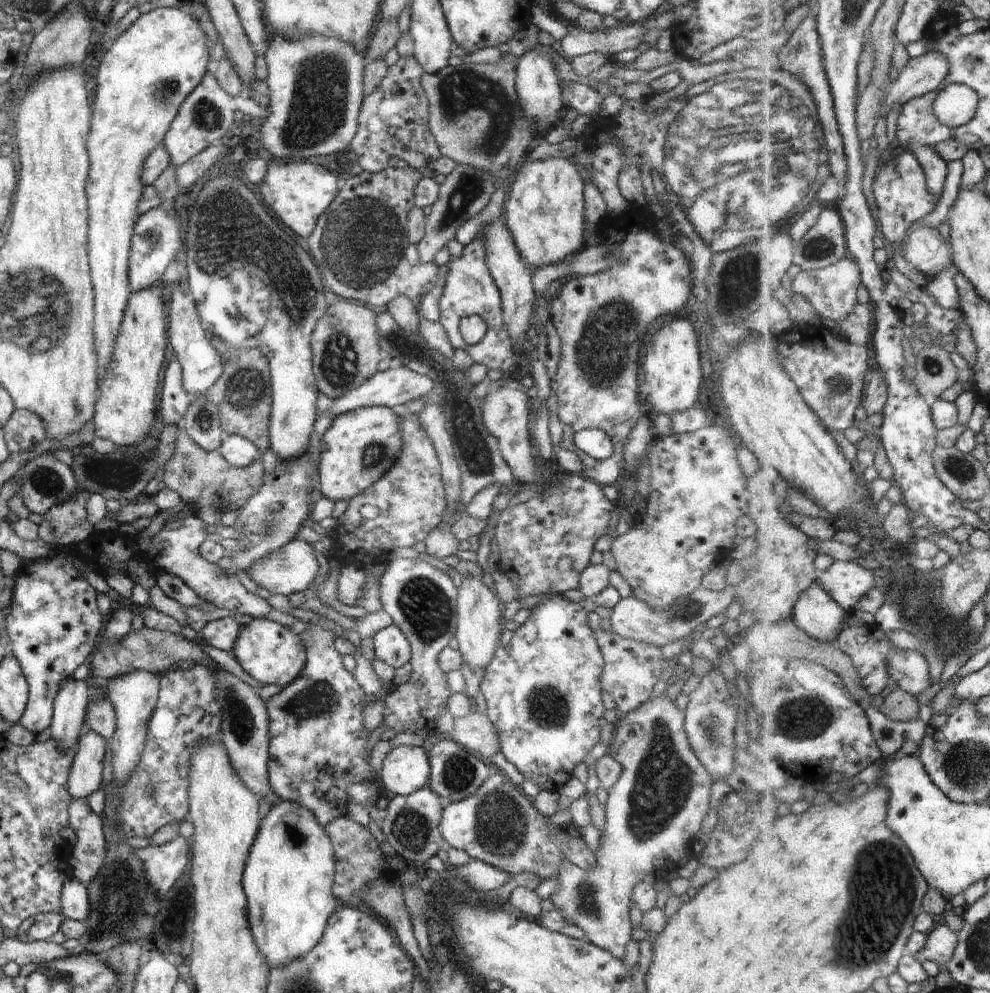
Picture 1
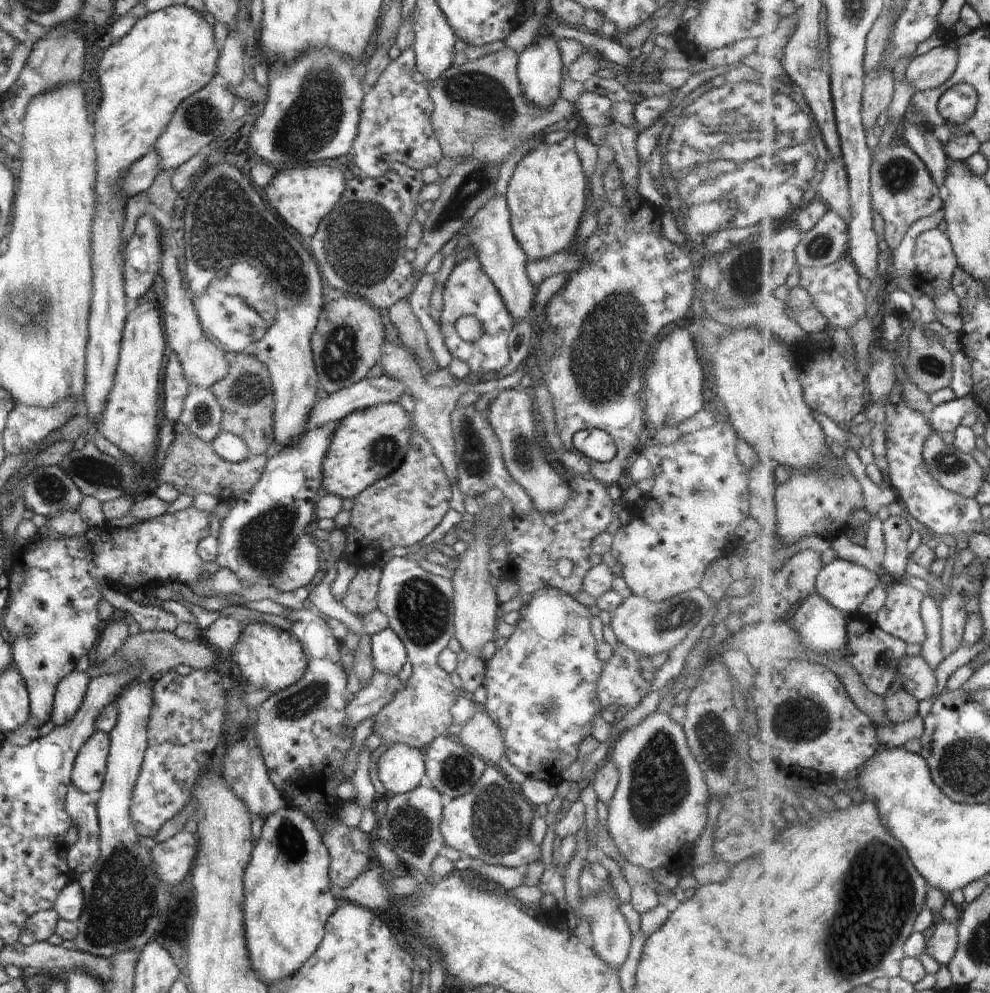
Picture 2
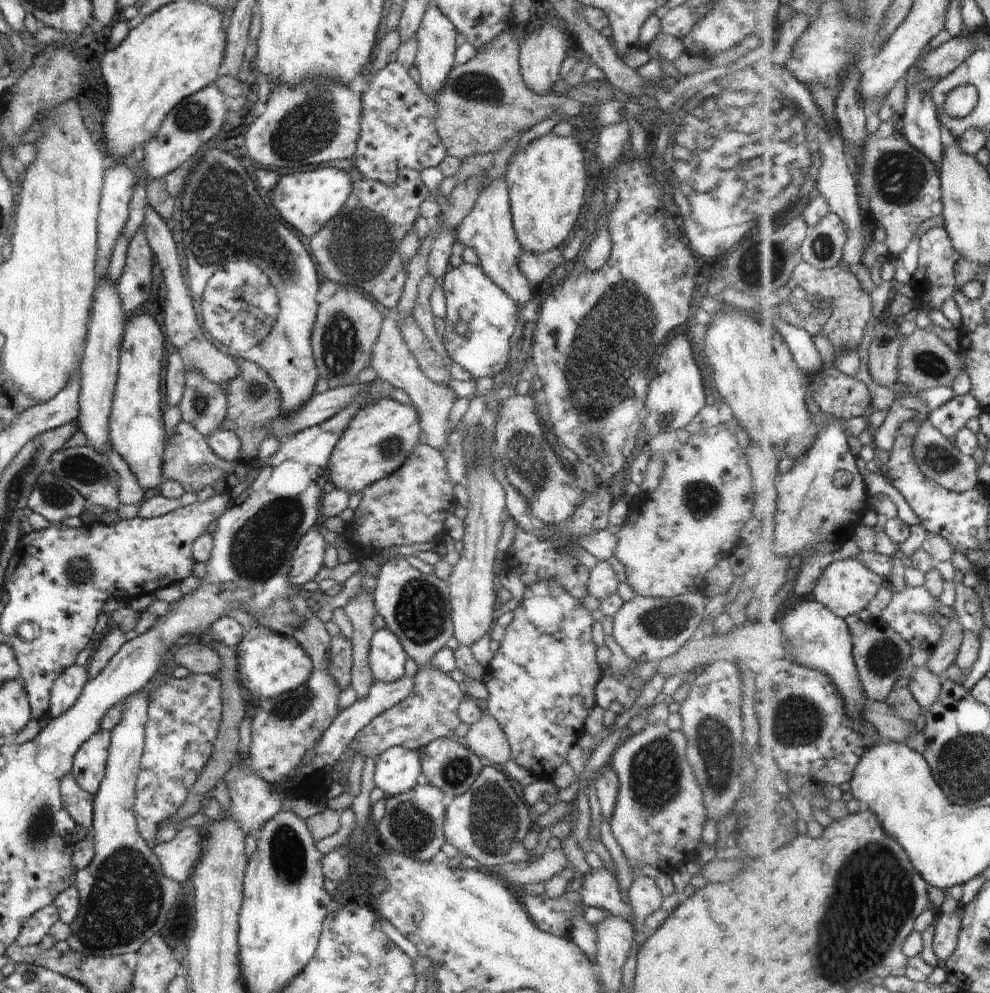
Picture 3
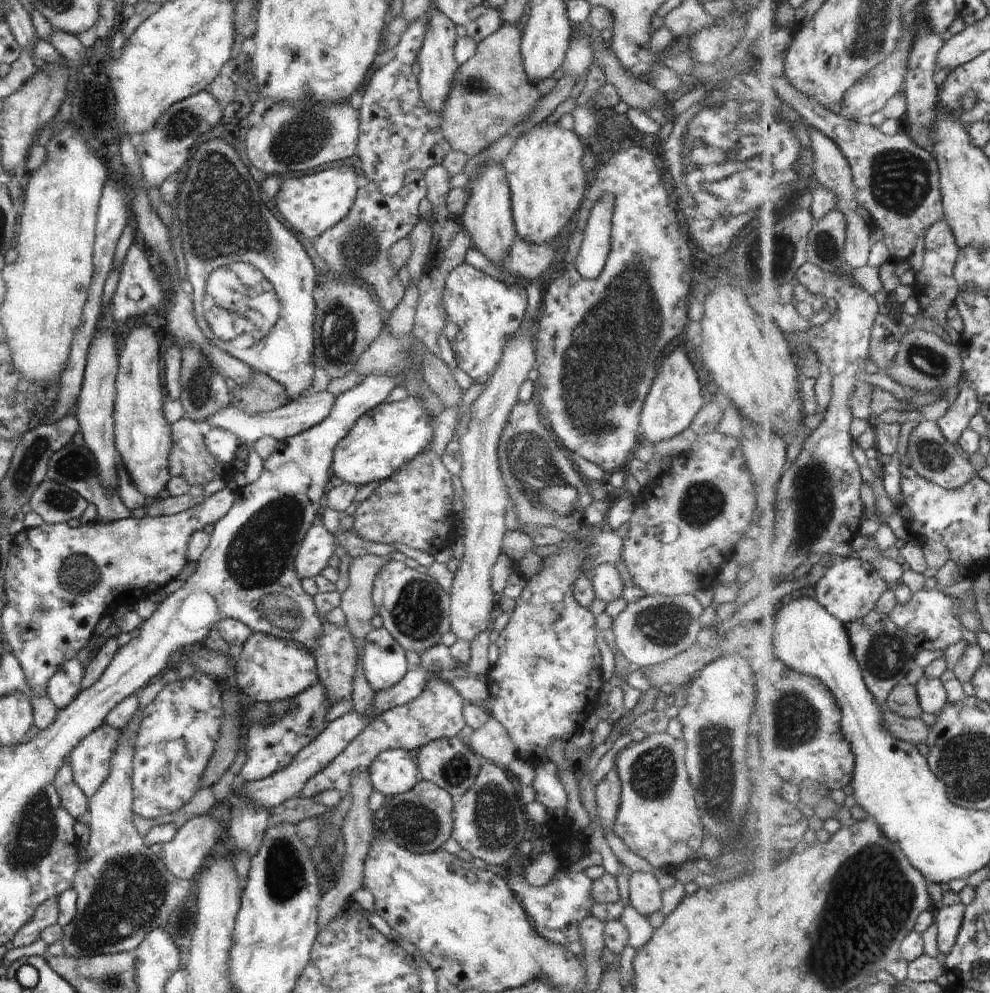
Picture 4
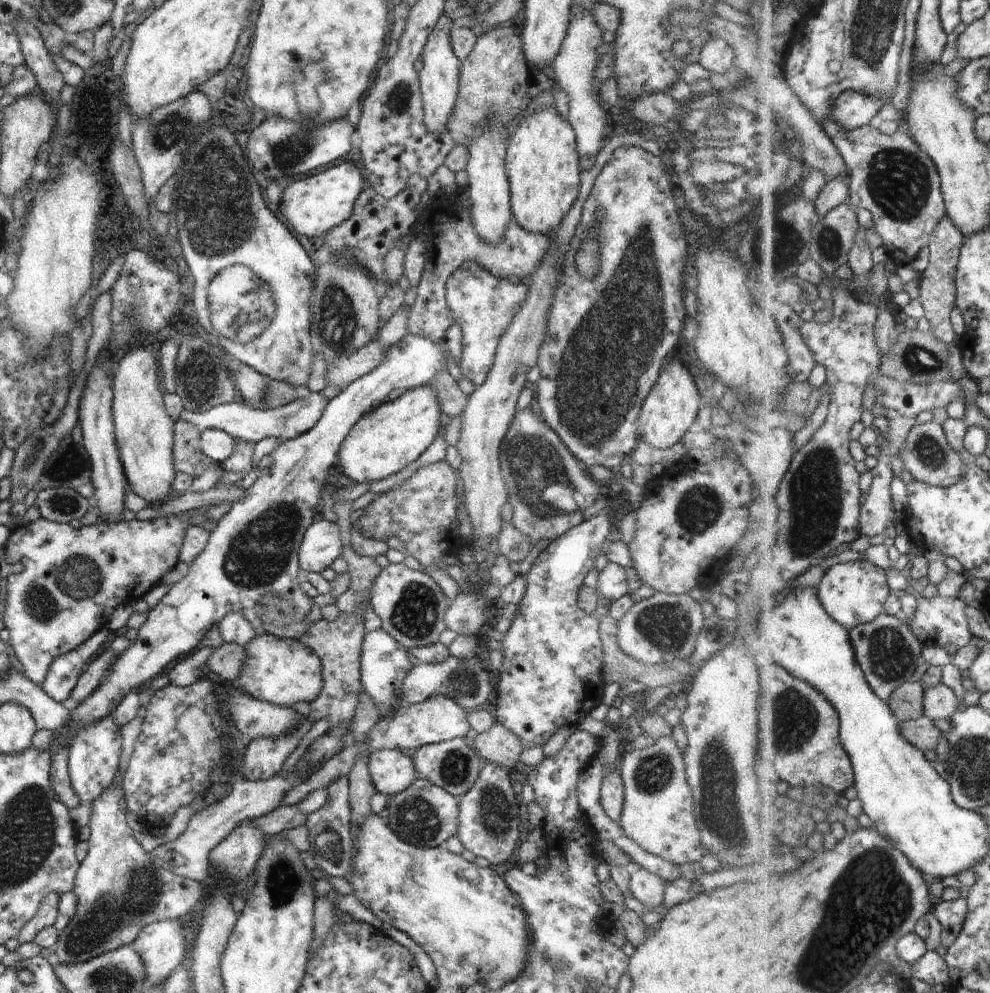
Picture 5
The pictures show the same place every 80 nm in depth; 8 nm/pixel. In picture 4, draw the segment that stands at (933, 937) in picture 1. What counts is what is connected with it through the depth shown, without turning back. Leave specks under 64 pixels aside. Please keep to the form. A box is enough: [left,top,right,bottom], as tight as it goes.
[936,902,967,957]

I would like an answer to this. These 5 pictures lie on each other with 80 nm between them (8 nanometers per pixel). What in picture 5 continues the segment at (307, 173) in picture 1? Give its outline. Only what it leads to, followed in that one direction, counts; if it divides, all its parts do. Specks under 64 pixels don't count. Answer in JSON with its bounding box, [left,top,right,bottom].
[280,161,366,238]

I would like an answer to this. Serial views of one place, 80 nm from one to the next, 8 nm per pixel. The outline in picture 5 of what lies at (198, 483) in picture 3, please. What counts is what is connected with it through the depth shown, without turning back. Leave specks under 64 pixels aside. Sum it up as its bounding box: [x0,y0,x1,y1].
[173,421,216,479]

